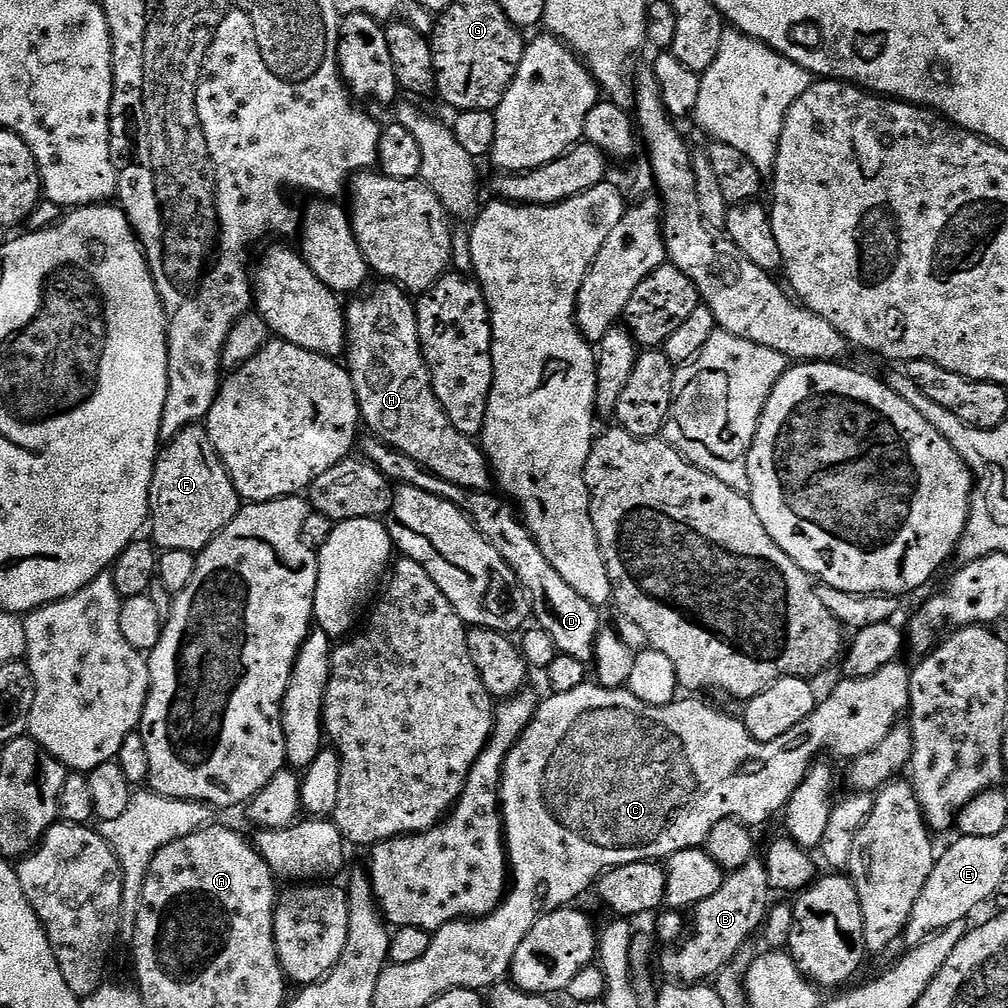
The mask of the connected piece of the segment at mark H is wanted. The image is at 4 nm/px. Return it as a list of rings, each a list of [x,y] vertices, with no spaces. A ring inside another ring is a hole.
[[[380,282],[373,292],[367,292],[357,295],[353,299],[357,300],[346,308],[346,367],[354,382],[363,427],[368,427],[375,439],[406,454],[406,458],[414,458],[414,462],[438,478],[454,482],[454,486],[466,488],[469,492],[489,491],[494,477],[483,447],[473,437],[462,435],[452,426],[432,389],[432,374],[424,361],[418,338],[413,297],[400,285],[391,282]]]

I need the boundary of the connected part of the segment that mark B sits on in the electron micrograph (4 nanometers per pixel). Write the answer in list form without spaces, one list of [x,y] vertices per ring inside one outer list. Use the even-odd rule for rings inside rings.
[[[753,858],[746,862],[746,866],[727,873],[722,887],[710,894],[710,898],[696,905],[696,921],[693,924],[691,921],[690,924],[691,931],[693,928],[696,933],[692,937],[689,935],[679,946],[669,947],[672,949],[664,957],[659,957],[658,968],[660,964],[661,970],[672,982],[683,982],[692,986],[697,982],[711,981],[748,944],[747,940],[756,931],[756,935],[761,931],[771,896],[774,896],[774,889],[768,885],[763,859]]]

